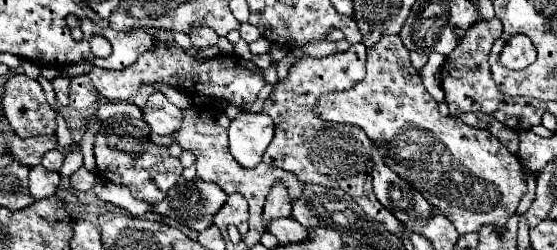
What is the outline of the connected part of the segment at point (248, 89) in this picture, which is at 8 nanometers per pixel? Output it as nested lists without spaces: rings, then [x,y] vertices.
[[[159,31],[155,37],[155,49],[149,53],[143,53],[143,57],[137,59],[137,63],[133,63],[125,69],[107,71],[101,67],[93,67],[89,77],[91,77],[93,85],[97,87],[97,91],[111,101],[125,101],[139,93],[141,83],[149,83],[149,85],[165,83],[165,85],[179,89],[181,93],[185,93],[189,97],[193,93],[203,93],[203,95],[219,97],[229,103],[241,105],[241,103],[253,103],[265,85],[263,71],[253,61],[245,61],[237,55],[229,55],[229,57],[215,57],[205,63],[199,63],[191,55],[187,55],[179,45],[173,43],[173,47],[165,47],[159,39],[173,41],[173,37],[167,31]]]

